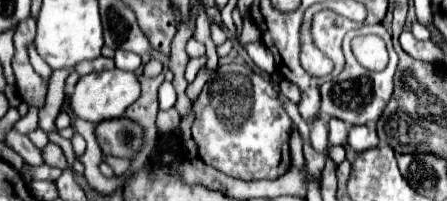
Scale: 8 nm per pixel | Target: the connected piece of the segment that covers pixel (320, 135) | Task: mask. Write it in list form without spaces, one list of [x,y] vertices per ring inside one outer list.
[[[322,118],[314,120],[314,124],[310,126],[310,138],[312,138],[312,146],[316,150],[326,150],[326,144],[328,144],[328,128],[322,122]]]

